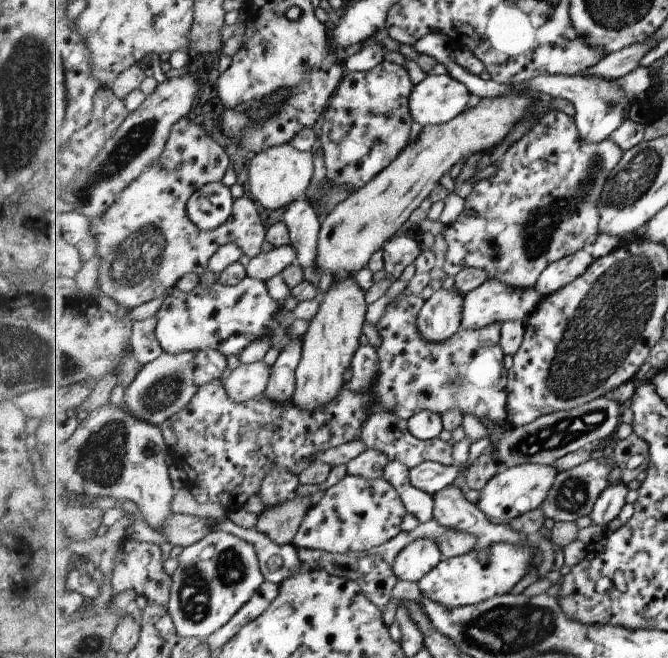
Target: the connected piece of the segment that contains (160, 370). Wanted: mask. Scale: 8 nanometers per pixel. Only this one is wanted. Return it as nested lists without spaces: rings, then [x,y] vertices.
[[[193,350],[179,354],[164,352],[139,370],[135,382],[125,389],[121,405],[135,418],[163,428],[169,418],[191,404],[203,386],[220,379],[225,370],[227,358],[219,350]]]

